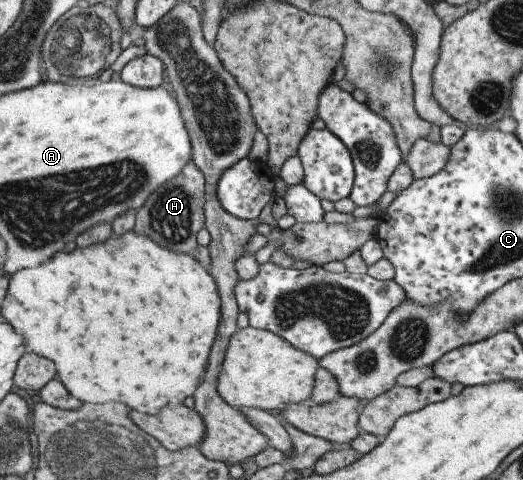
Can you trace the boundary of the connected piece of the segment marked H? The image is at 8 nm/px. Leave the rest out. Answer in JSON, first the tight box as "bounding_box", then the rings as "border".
{"bounding_box":[134,160,204,254],"border":[[[190,160],[182,165],[175,177],[160,184],[154,194],[146,198],[146,202],[138,208],[134,218],[134,230],[146,234],[156,244],[168,250],[192,254],[197,245],[195,236],[203,227],[203,192],[204,177],[200,169]]]}

